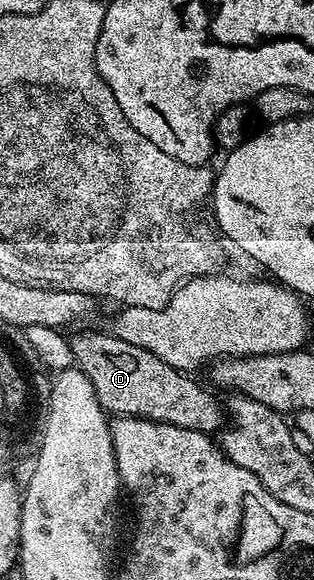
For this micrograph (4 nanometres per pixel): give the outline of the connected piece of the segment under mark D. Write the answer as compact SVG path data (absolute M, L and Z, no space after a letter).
M108 330L73 335L70 343L75 367L90 378L96 401L104 407L105 413L113 417L137 416L209 434L219 433L225 427L225 405L221 401L219 404L198 381L191 380L193 377L189 373L178 371L162 362L162 358L138 346L130 346L130 342L122 342L122 338L113 336Z

